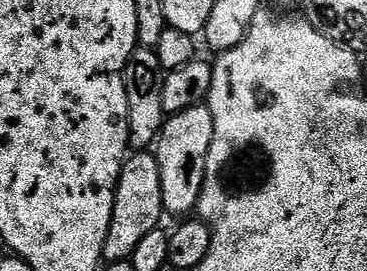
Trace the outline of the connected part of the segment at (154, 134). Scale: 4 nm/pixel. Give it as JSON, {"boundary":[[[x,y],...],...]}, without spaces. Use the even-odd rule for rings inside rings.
{"boundary":[[[166,27],[155,47],[155,52],[149,47],[141,47],[136,50],[136,64],[132,66],[131,84],[128,86],[129,144],[134,150],[141,151],[152,146],[161,136],[161,128],[164,127],[167,120],[167,114],[163,111],[163,103],[161,102],[161,88],[165,82],[163,70],[178,69],[186,65],[188,61],[194,60],[198,53],[197,45],[193,41],[196,41],[194,34]],[[153,53],[157,53],[158,59],[161,60],[162,69],[157,66],[157,57]]]}

